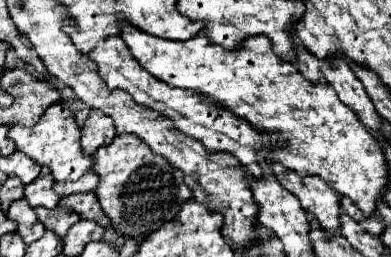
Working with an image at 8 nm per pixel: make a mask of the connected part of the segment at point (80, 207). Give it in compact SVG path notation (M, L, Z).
M91 191L91 193L75 193L75 195L69 195L69 197L63 197L59 207L69 207L73 211L77 211L83 219L93 219L97 221L99 225L107 227L109 225L109 219L105 217L99 201L97 201L97 195Z

